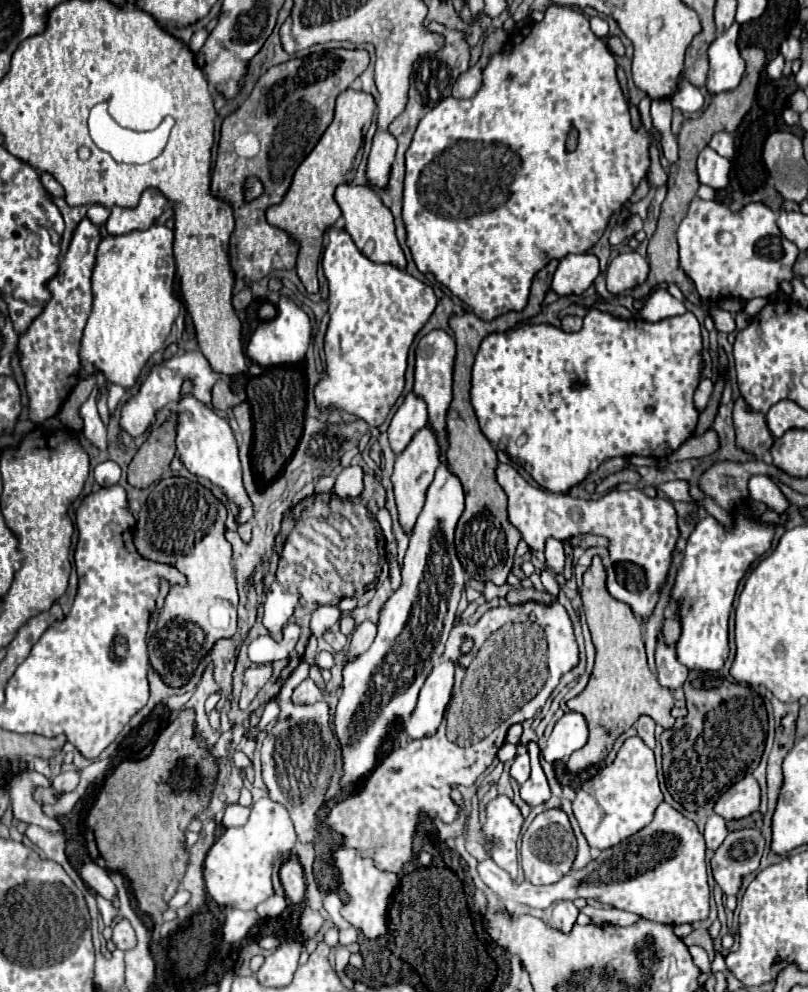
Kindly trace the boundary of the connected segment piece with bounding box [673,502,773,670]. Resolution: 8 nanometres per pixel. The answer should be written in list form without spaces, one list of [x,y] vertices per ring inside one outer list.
[[[745,502],[733,510],[733,518],[735,528],[731,532],[723,530],[713,516],[695,526],[687,540],[683,566],[675,578],[673,600],[675,596],[681,600],[679,618],[683,628],[683,634],[677,642],[677,658],[689,670],[719,670],[727,660],[727,620],[733,608],[737,586],[749,566],[771,546],[773,528],[759,524],[751,516]]]

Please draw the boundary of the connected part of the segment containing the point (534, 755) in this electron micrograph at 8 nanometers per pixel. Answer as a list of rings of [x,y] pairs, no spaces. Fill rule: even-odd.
[[[527,742],[527,744],[519,744],[529,752],[531,758],[531,776],[523,786],[521,786],[521,798],[529,804],[529,806],[539,806],[545,804],[551,796],[549,792],[549,784],[547,778],[543,774],[543,768],[540,764],[541,751],[537,742]]]

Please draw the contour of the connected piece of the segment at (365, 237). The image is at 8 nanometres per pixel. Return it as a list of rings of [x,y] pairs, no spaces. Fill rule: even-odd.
[[[339,184],[335,190],[335,200],[343,212],[345,218],[345,230],[357,244],[357,248],[371,258],[373,262],[387,262],[399,268],[405,268],[405,256],[399,248],[399,242],[395,238],[395,226],[393,216],[389,208],[383,204],[383,200],[377,196],[377,192],[371,186],[359,186],[359,184]]]

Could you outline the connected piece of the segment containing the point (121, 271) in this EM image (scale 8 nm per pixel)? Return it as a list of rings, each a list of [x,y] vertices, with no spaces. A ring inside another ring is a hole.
[[[153,224],[147,230],[107,236],[93,268],[93,308],[81,338],[81,372],[101,370],[107,380],[133,386],[143,364],[163,346],[179,316],[181,302],[173,294],[173,230]]]

